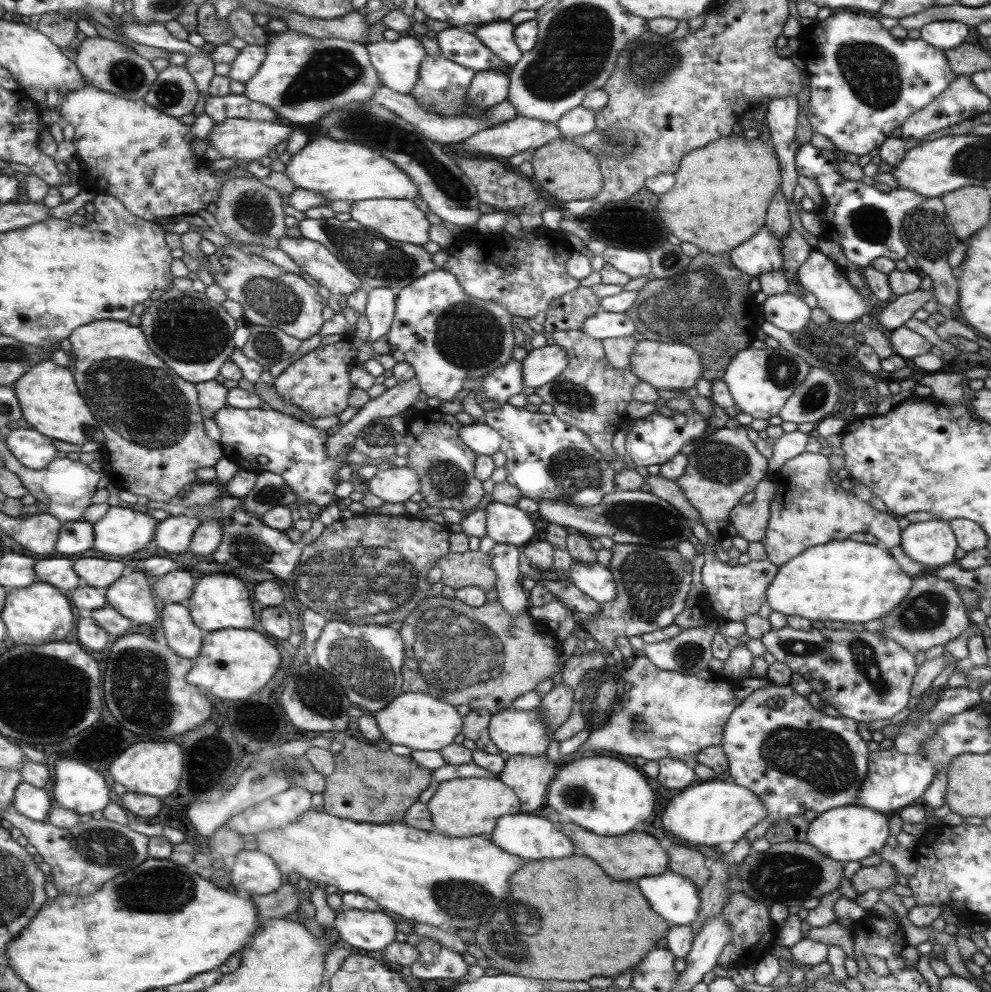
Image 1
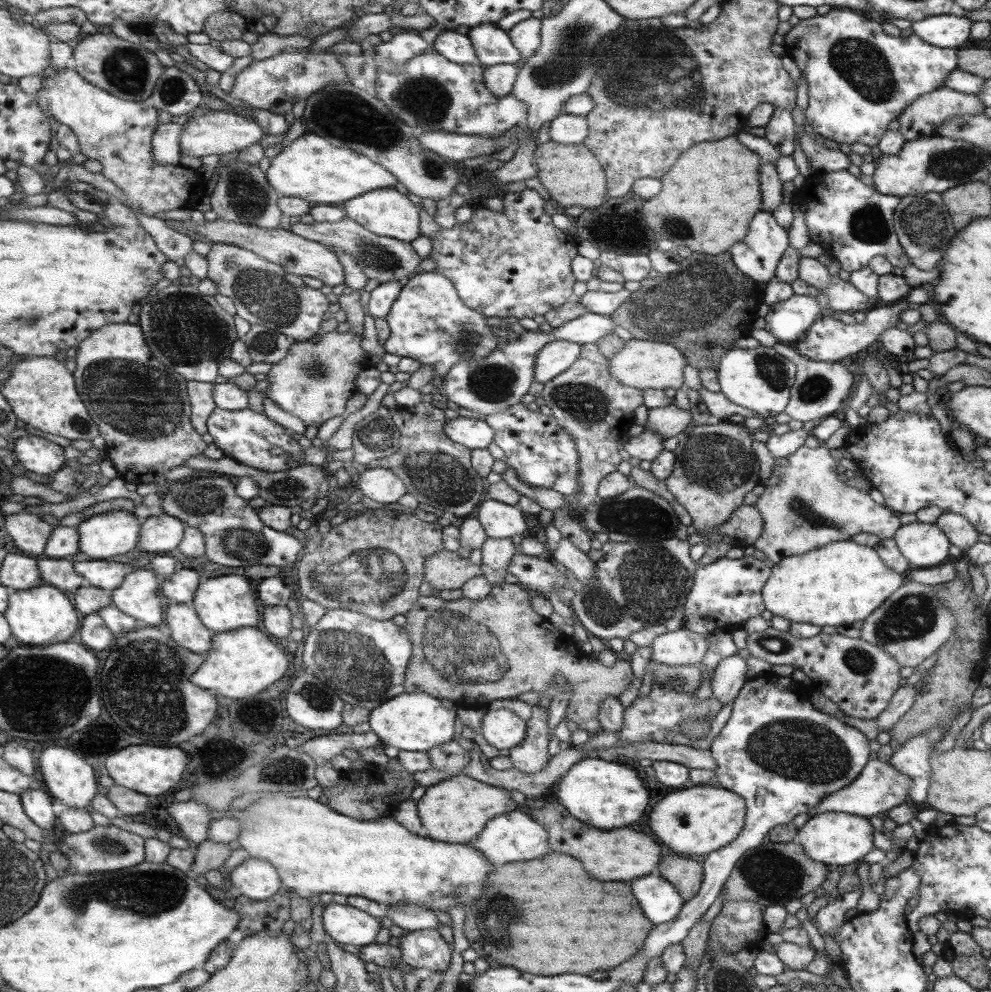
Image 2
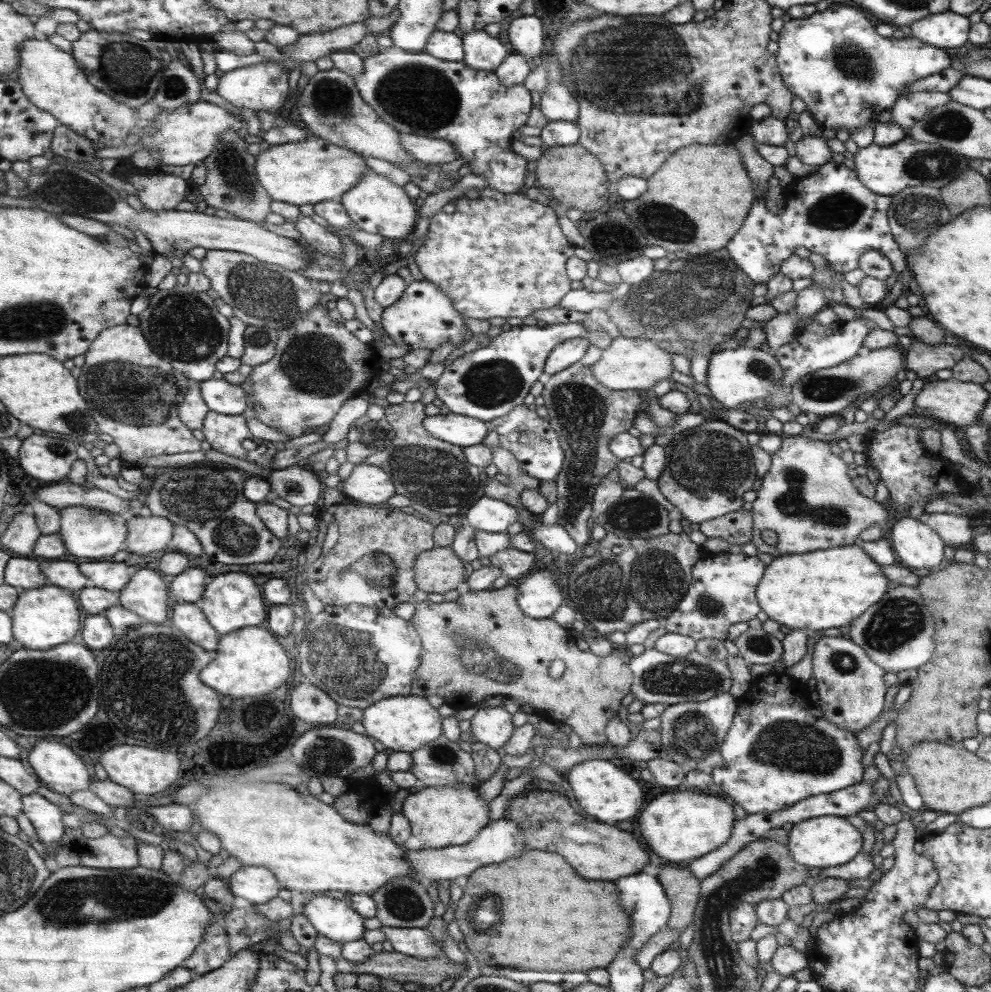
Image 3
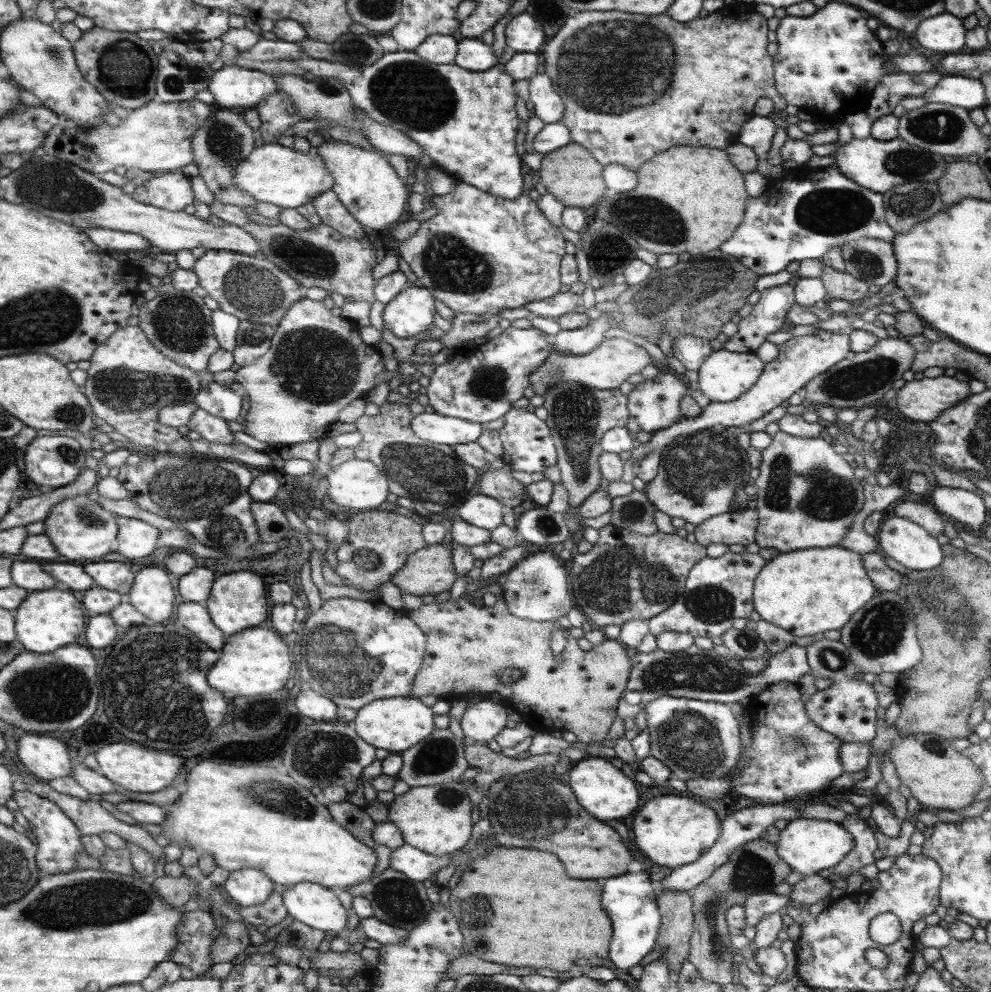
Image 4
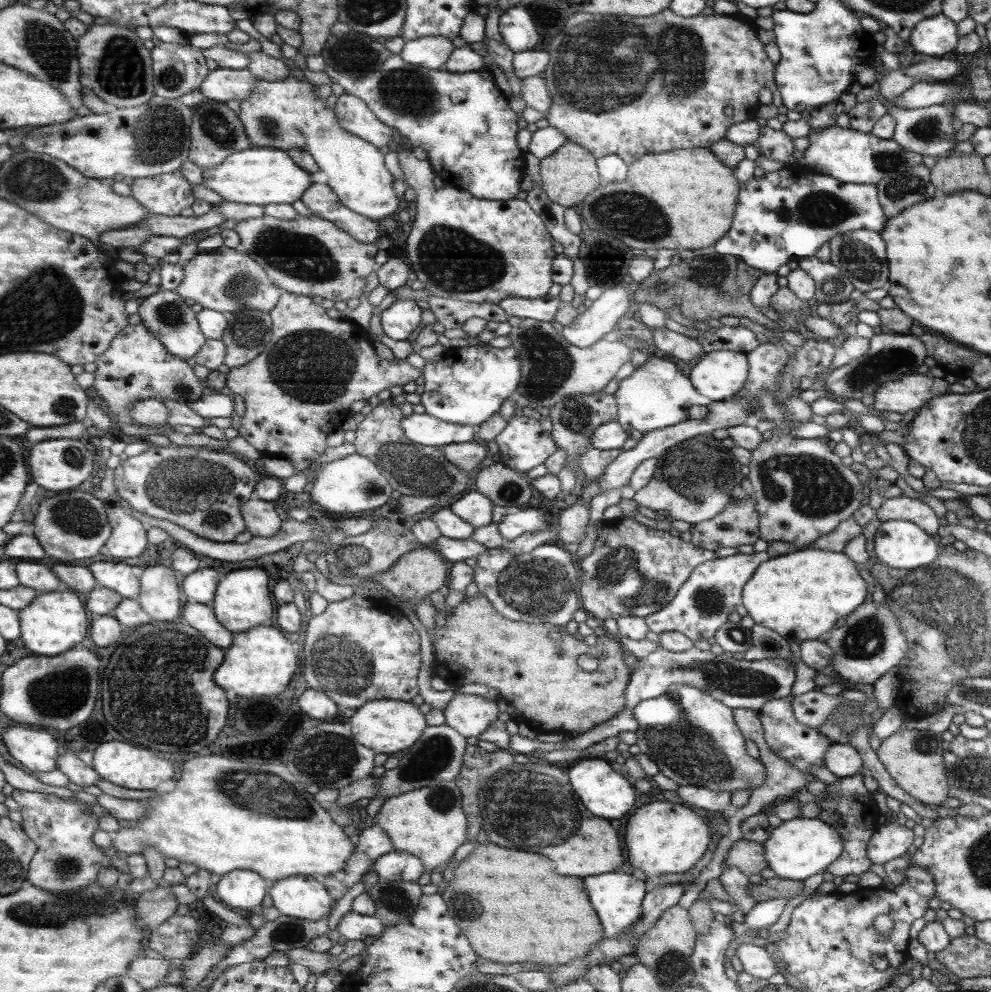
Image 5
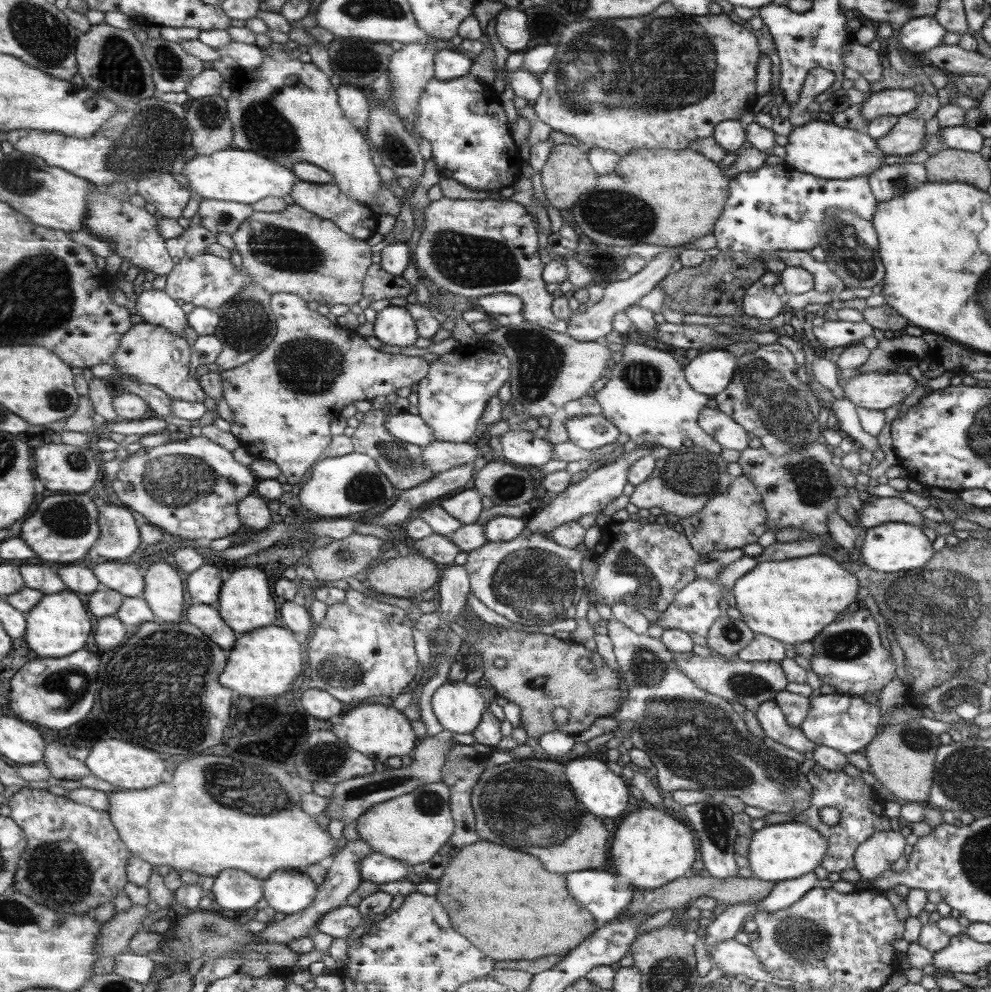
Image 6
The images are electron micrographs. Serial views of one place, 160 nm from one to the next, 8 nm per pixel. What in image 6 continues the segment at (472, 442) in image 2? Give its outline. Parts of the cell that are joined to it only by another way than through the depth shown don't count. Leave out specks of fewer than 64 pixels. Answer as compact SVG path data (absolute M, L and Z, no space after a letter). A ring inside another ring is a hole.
M407 412L389 415L386 420L387 430L399 440L407 444L424 447L429 441L434 440L431 429L419 418Z

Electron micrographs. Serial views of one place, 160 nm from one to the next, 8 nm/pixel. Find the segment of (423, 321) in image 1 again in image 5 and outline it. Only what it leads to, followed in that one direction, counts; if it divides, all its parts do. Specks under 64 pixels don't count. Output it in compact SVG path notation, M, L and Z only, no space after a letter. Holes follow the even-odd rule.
M410 299L396 300L381 312L384 334L393 340L405 340L420 323L422 308Z

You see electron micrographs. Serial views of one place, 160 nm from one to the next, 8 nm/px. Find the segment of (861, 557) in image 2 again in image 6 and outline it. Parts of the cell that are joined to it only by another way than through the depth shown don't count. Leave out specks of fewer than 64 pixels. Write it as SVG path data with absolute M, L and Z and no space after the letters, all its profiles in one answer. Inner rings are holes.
M808 555L781 561L757 563L731 588L741 620L755 635L761 634L781 644L807 643L823 626L843 613L855 600L857 581L853 574L841 570L833 559L824 555Z

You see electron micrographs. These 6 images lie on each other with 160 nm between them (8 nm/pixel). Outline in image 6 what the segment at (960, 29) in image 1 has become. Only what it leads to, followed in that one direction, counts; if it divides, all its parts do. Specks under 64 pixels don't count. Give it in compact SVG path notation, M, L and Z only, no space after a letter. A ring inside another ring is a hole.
M920 16L901 24L894 34L908 53L921 53L942 44L946 29L934 17Z

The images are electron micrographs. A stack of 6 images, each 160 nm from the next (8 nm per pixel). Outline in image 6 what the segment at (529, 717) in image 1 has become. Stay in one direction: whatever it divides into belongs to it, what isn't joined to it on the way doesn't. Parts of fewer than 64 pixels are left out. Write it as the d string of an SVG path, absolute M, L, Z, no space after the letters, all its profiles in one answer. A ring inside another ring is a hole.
M445 681L432 694L431 710L443 730L455 734L470 734L478 726L485 702L475 685Z

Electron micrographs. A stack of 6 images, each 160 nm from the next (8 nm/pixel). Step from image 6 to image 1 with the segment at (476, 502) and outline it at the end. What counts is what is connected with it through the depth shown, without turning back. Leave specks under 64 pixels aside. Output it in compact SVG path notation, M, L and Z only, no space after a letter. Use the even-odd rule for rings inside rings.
M489 500L483 506L486 535L496 544L509 544L519 547L527 544L535 534L533 522L527 513L515 505L504 505Z

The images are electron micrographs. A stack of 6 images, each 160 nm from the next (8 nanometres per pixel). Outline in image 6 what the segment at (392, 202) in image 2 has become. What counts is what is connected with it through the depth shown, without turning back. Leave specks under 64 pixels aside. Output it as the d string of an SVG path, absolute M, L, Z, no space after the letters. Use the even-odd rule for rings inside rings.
M271 43L263 51L263 63L257 70L238 69L232 79L232 94L226 99L229 108L229 119L233 123L232 147L239 150L257 152L266 156L294 172L293 167L298 162L310 162L323 168L333 176L333 183L341 188L343 194L355 197L371 207L376 213L382 214L382 208L376 202L379 188L383 186L373 164L371 145L366 143L363 133L355 128L347 118L339 102L338 89L331 84L329 76L311 62L301 62L291 58L290 45Z

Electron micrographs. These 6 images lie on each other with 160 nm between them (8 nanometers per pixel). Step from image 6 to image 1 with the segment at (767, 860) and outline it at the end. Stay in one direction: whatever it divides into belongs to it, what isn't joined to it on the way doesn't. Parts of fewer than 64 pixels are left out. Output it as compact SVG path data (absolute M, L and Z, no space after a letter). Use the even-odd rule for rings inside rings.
M847 805L831 808L811 820L806 830L806 842L825 856L844 864L877 854L883 848L887 834L889 830L885 814L865 807Z

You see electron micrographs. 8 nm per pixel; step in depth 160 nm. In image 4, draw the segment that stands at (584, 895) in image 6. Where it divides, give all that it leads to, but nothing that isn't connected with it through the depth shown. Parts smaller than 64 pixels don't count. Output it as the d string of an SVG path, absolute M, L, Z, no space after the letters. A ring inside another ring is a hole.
M623 874L611 876L603 882L603 908L615 924L615 934L611 935L609 957L613 966L621 972L628 972L647 952L651 952L661 923L661 912L657 905L657 896L651 890L647 874Z

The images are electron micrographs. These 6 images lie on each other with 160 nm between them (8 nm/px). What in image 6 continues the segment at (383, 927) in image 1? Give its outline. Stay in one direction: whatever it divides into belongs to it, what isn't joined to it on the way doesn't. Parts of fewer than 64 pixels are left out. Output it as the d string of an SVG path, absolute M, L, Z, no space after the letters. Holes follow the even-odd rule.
M279 869L266 878L263 885L268 904L288 916L304 911L318 894L318 884L301 870Z

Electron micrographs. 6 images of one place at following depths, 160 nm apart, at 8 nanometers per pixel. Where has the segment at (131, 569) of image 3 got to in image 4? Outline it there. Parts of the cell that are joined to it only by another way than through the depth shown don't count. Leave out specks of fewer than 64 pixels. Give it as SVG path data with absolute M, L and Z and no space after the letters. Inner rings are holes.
M93 562L87 564L85 570L95 578L98 587L121 594L131 592L137 576L137 572L133 572L133 568L123 562Z

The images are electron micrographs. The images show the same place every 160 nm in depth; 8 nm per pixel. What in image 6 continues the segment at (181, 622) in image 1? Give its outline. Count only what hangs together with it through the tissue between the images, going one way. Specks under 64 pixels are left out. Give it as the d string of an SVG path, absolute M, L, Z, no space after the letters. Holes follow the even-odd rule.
M199 604L199 606L191 606L187 618L191 624L198 626L204 633L207 632L207 636L211 636L221 648L229 650L235 646L237 636L235 636L234 628L221 618L219 610L207 604Z

